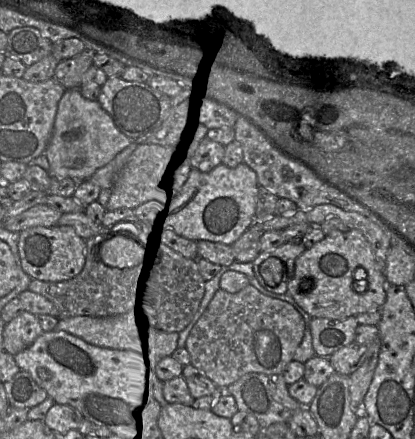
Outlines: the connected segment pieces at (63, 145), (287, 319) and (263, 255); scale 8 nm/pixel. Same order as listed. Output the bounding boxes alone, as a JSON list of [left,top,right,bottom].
[[44,89,131,181],[186,283,305,388],[252,242,307,294]]

